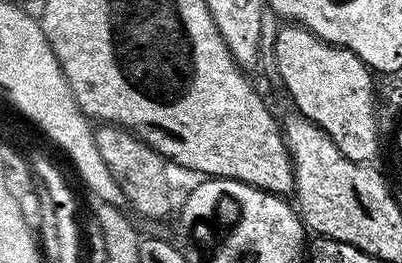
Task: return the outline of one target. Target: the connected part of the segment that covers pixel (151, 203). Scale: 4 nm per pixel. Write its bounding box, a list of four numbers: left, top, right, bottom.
[94,124,172,220]

